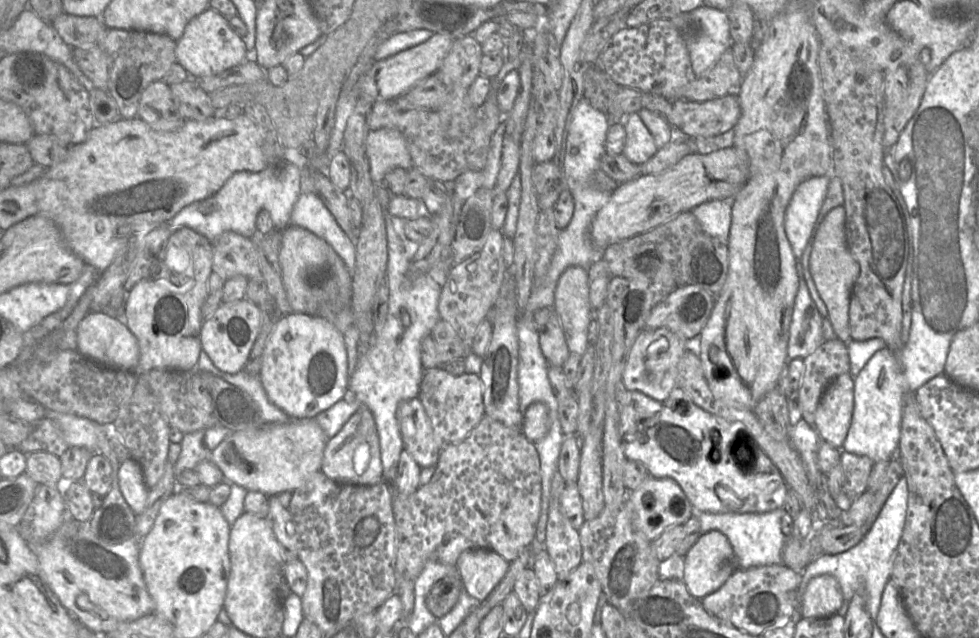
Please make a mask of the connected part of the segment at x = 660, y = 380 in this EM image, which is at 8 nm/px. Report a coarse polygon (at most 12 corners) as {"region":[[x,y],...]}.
{"region":[[643,329],[623,371],[627,390],[657,401],[678,387],[686,341]]}

